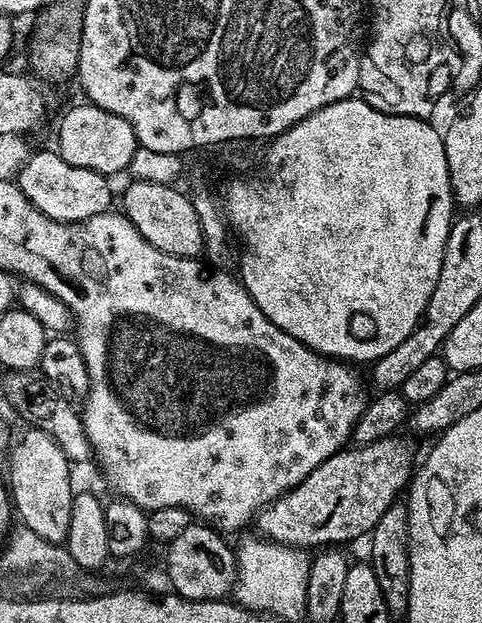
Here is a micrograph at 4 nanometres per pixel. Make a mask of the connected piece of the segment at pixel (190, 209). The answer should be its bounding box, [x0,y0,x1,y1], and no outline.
[122,179,204,258]

